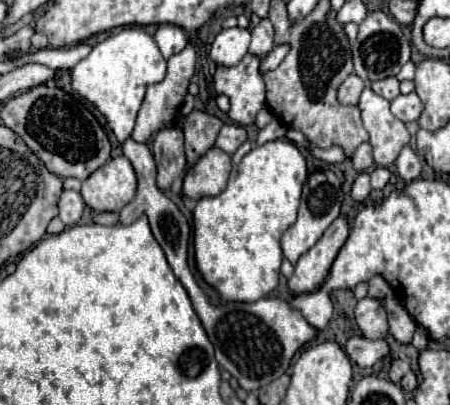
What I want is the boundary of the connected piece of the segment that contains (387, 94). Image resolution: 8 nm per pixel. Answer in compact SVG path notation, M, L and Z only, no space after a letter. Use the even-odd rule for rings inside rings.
M393 76L385 78L385 80L377 80L371 84L371 90L385 100L393 100L399 96L399 80Z

